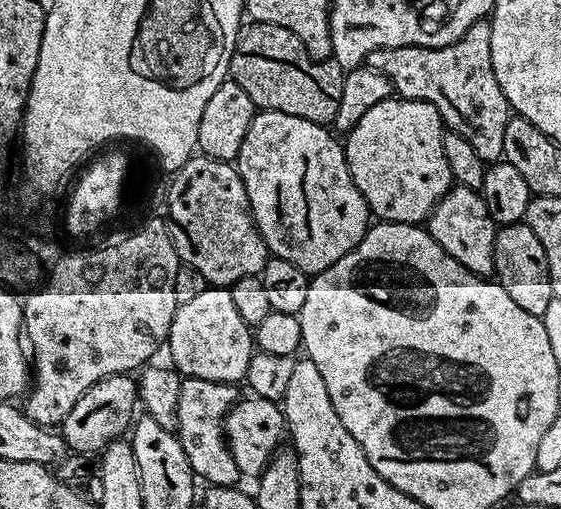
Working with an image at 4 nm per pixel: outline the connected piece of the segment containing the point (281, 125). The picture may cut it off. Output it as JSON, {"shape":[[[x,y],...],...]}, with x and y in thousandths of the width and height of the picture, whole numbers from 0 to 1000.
{"shape":[[[467,216],[455,226],[449,248],[442,248],[442,263],[435,263],[435,279],[428,287],[428,303],[421,316],[424,340],[435,358],[435,373],[442,373],[446,417],[451,420],[456,444],[471,468],[476,497],[480,497],[483,505],[504,511],[506,515],[520,515],[520,523],[535,523],[535,530],[542,530],[549,538],[565,538],[585,530],[585,523],[592,523],[601,511],[613,507],[613,499],[620,499],[645,473],[652,450],[661,446],[663,440],[660,409],[649,397],[642,373],[631,363],[624,348],[611,285],[604,281],[604,277],[601,283],[601,279],[595,277],[594,265],[597,267],[597,261],[590,257],[586,250],[572,244],[558,244],[542,232],[528,232],[520,224],[499,224],[497,220]]]}

